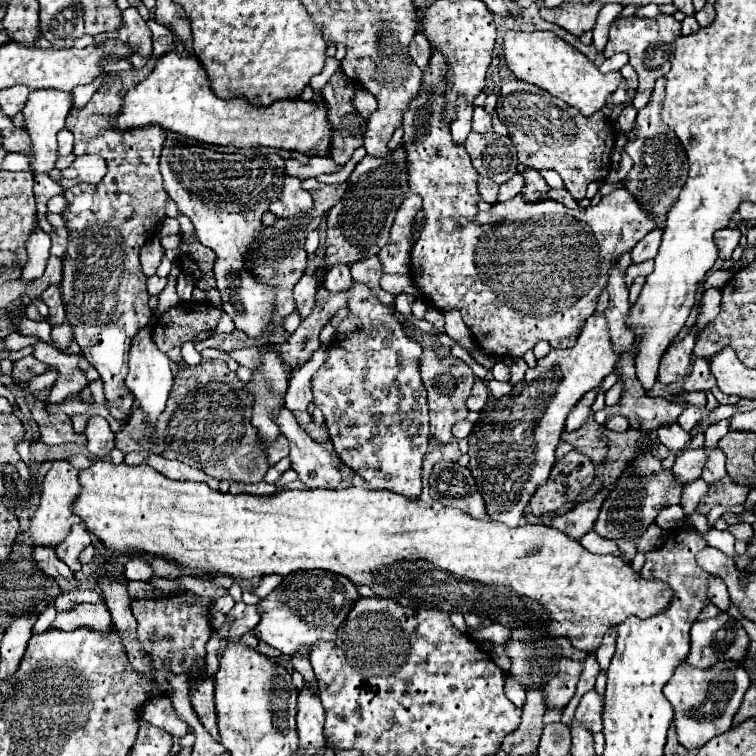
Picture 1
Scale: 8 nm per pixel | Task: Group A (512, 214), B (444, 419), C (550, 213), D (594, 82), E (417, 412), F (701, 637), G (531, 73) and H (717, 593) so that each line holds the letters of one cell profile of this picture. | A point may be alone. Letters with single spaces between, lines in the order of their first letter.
A C
B
D G
E
F
H

